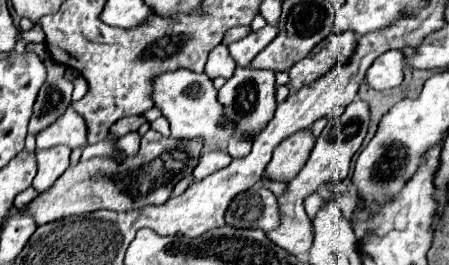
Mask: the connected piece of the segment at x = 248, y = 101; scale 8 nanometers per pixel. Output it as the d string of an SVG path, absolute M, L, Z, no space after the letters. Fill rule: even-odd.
M236 68L234 76L218 90L218 100L226 108L226 116L236 122L236 132L242 134L258 134L276 110L276 82L274 72L258 70L258 68Z

